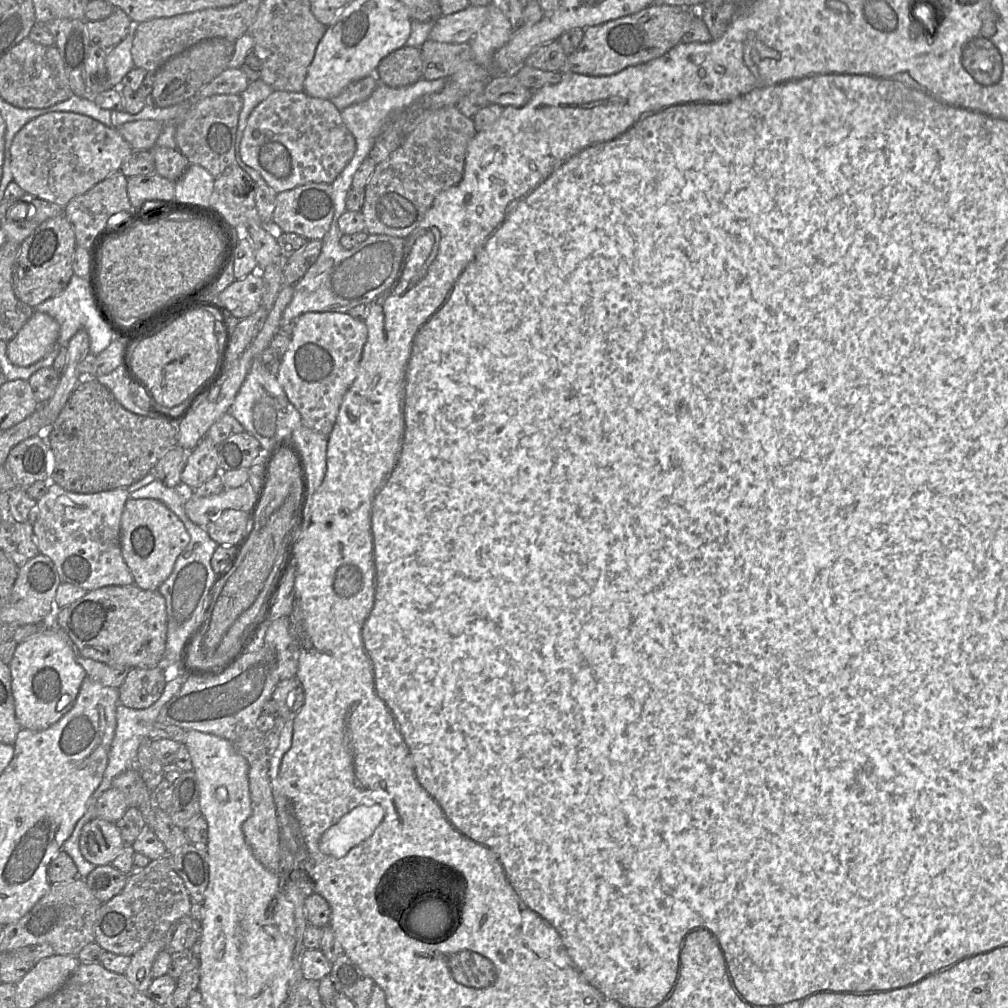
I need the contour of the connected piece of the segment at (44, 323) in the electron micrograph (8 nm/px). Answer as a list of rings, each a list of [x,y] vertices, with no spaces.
[[[35,311],[17,335],[8,342],[9,360],[20,367],[37,363],[51,351],[59,348],[59,332],[60,326],[53,317]]]

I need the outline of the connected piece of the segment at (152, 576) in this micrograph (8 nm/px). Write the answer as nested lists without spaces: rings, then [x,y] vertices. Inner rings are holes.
[[[129,498],[121,516],[120,544],[134,584],[146,591],[157,591],[170,576],[178,556],[187,547],[190,535],[185,524],[165,504],[155,499]]]

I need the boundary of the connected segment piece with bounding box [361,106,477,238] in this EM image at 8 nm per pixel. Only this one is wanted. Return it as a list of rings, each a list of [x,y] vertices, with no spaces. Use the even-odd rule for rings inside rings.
[[[444,106],[420,113],[415,124],[407,128],[407,134],[400,146],[383,163],[377,164],[364,188],[365,201],[361,208],[365,220],[364,232],[369,235],[409,237],[419,226],[435,198],[462,180],[467,148],[476,132],[472,118],[466,117],[456,106]]]

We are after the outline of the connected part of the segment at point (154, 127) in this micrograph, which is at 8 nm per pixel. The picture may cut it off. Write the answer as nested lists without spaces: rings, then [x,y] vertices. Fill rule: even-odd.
[[[135,120],[117,127],[117,131],[137,151],[150,151],[163,130],[164,124],[155,120]]]

